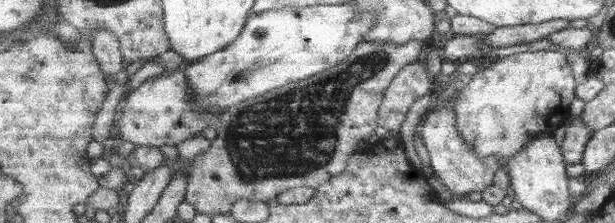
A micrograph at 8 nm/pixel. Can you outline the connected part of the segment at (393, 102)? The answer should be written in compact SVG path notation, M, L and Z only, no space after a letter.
M413 63L402 67L384 92L380 105L380 125L394 133L399 131L412 102L429 94L431 85L432 78L425 66Z

